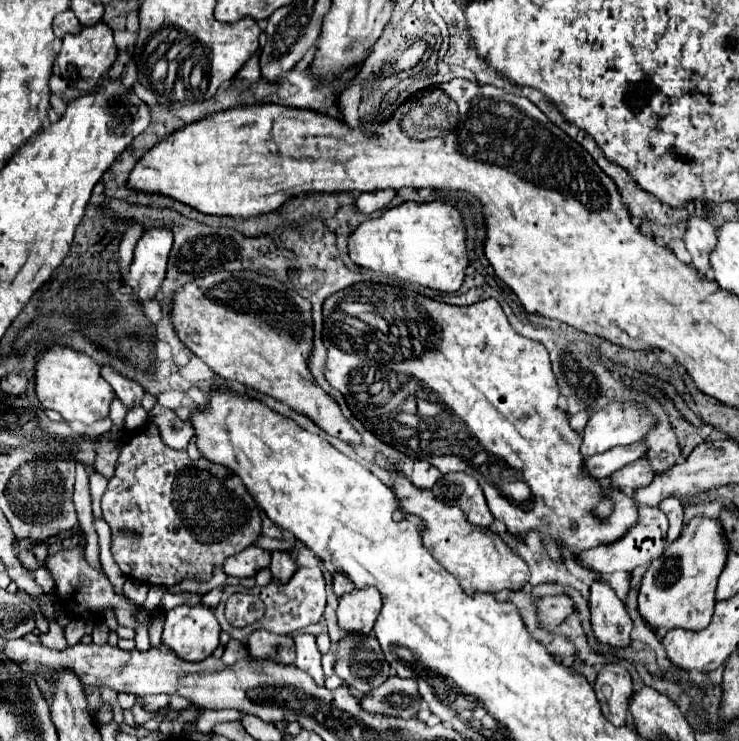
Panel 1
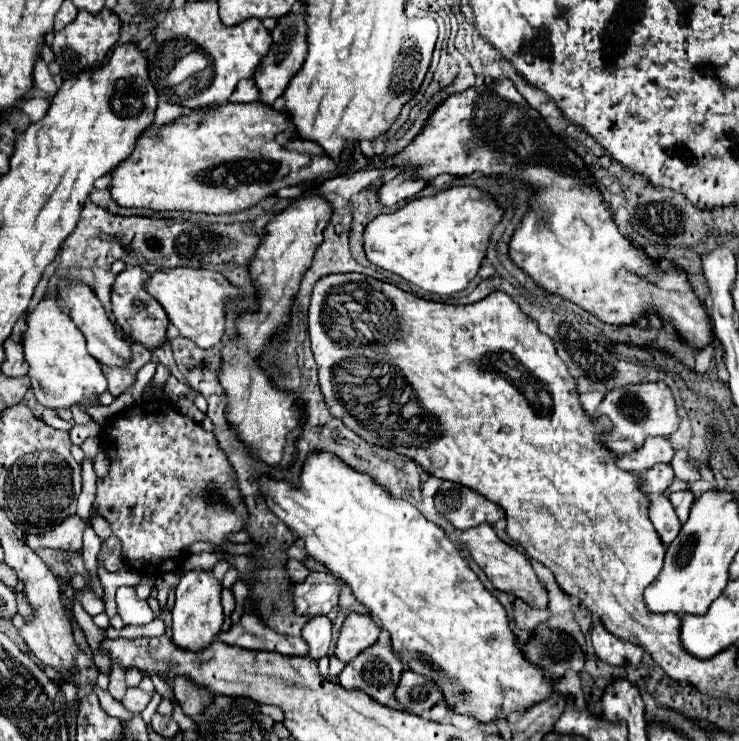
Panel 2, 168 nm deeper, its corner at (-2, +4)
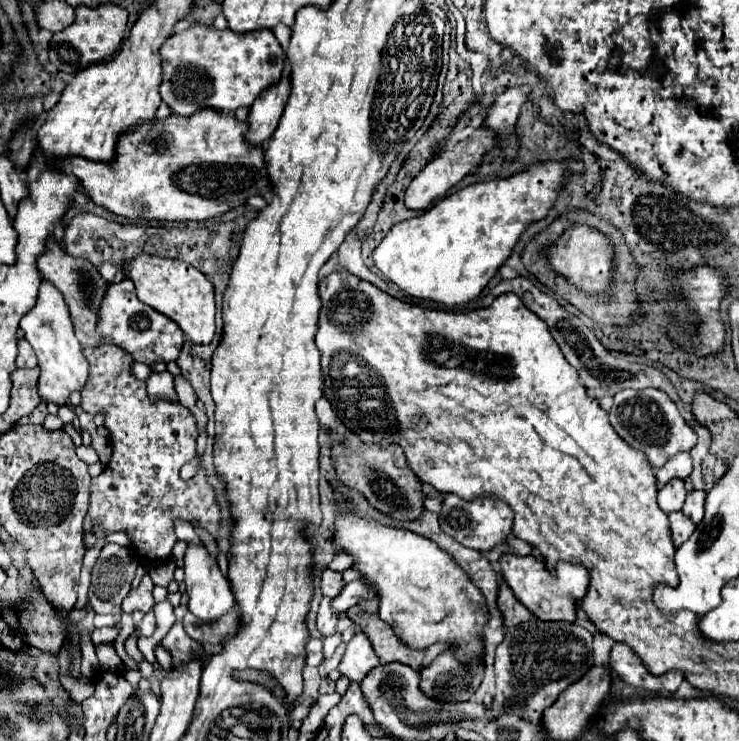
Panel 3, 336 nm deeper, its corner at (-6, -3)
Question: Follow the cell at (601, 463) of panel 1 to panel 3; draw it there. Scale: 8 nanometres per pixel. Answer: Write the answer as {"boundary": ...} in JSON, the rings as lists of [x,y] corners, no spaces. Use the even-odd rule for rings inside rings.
{"boundary":[[[679,453],[675,455],[673,459],[669,459],[663,467],[655,469],[655,477],[657,477],[657,483],[659,487],[663,487],[667,481],[679,477],[679,479],[685,479],[691,471],[691,459],[687,453]]]}

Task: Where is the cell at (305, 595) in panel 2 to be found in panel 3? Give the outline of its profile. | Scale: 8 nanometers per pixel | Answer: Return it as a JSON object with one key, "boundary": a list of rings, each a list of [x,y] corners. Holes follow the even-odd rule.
{"boundary":[[[361,579],[357,581],[351,581],[347,583],[341,593],[331,599],[331,607],[337,611],[337,613],[345,613],[349,607],[357,605],[361,599],[367,599],[369,597],[369,591],[365,591],[365,583],[361,583]]]}

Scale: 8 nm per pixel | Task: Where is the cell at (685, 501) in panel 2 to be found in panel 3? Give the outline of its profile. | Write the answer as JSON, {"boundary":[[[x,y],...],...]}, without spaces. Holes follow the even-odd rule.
{"boundary":[[[691,491],[691,493],[687,493],[687,499],[685,499],[681,511],[693,523],[701,523],[701,519],[703,519],[703,501],[705,501],[705,491]]]}

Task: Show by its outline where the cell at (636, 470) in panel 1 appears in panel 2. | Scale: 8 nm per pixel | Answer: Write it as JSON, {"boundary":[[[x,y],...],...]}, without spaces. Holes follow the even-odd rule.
{"boundary":[[[657,464],[655,468],[647,470],[643,476],[641,476],[645,482],[643,482],[643,490],[647,494],[663,494],[671,482],[673,482],[673,468],[671,464]]]}

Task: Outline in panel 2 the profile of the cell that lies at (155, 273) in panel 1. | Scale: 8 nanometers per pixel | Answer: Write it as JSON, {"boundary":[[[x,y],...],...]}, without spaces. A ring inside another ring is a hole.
{"boundary":[[[135,266],[133,270],[123,270],[111,288],[111,312],[115,324],[125,332],[125,336],[129,336],[133,342],[143,344],[147,350],[155,350],[167,340],[169,318],[163,306],[151,294],[145,292],[143,284],[145,284],[145,272],[139,266]]]}

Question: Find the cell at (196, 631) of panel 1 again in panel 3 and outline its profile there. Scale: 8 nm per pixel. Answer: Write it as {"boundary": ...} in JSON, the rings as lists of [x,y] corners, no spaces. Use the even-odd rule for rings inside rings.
{"boundary":[[[189,545],[187,553],[185,553],[185,567],[183,569],[185,569],[185,593],[189,597],[187,607],[189,607],[189,613],[195,615],[199,621],[211,623],[235,607],[235,597],[229,587],[229,581],[221,575],[219,565],[207,553],[205,547]]]}

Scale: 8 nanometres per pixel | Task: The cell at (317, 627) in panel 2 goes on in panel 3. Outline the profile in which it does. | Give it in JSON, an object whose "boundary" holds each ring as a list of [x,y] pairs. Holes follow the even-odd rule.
{"boundary":[[[323,597],[319,613],[317,613],[317,629],[323,637],[339,633],[337,629],[337,613],[329,607],[329,597]]]}

